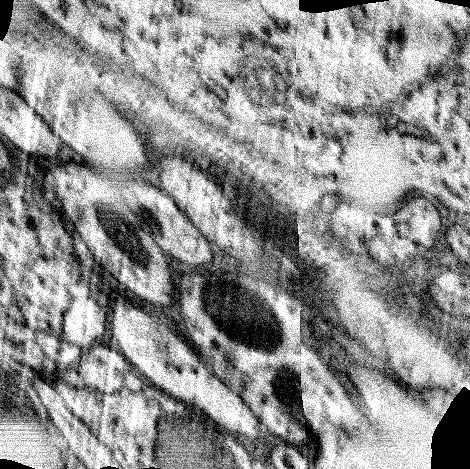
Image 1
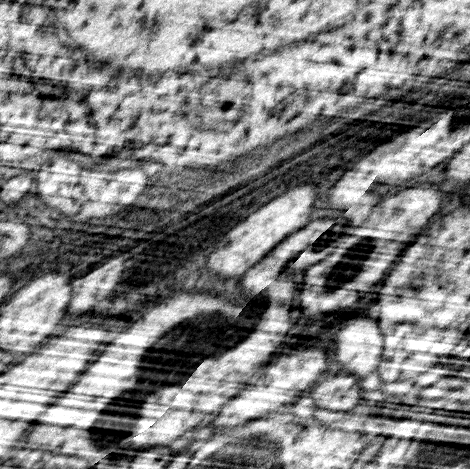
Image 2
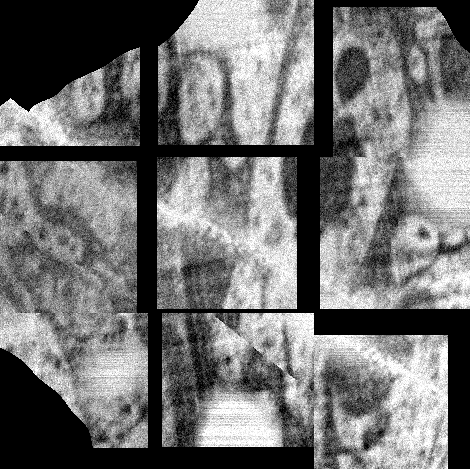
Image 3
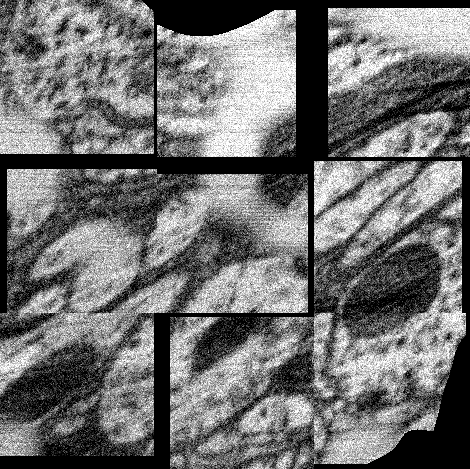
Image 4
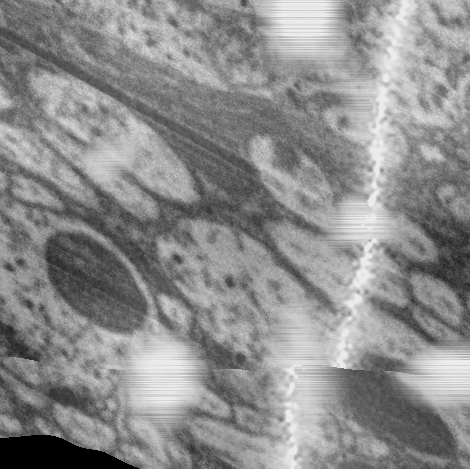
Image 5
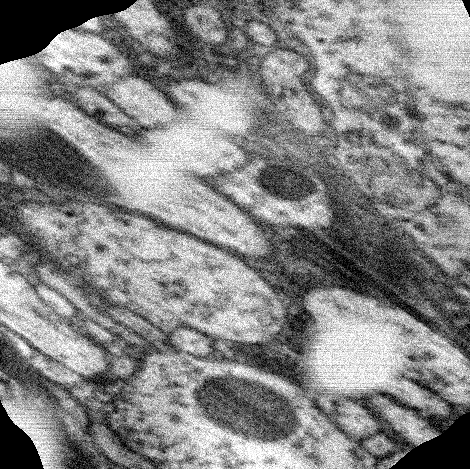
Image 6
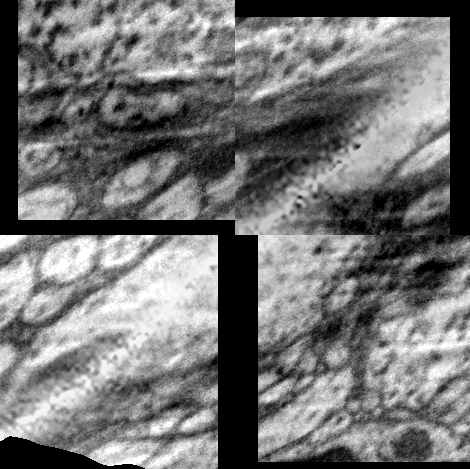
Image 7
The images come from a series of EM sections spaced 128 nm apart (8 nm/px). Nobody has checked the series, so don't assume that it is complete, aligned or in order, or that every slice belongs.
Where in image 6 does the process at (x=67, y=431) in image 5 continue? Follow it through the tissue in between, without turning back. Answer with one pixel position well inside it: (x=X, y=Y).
(x=111, y=447)

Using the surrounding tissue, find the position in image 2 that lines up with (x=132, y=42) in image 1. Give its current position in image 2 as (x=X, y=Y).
(x=356, y=85)

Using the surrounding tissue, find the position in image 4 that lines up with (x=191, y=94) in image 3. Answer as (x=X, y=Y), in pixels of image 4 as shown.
(x=82, y=285)

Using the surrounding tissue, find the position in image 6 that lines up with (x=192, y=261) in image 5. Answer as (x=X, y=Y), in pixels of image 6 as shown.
(x=227, y=310)

